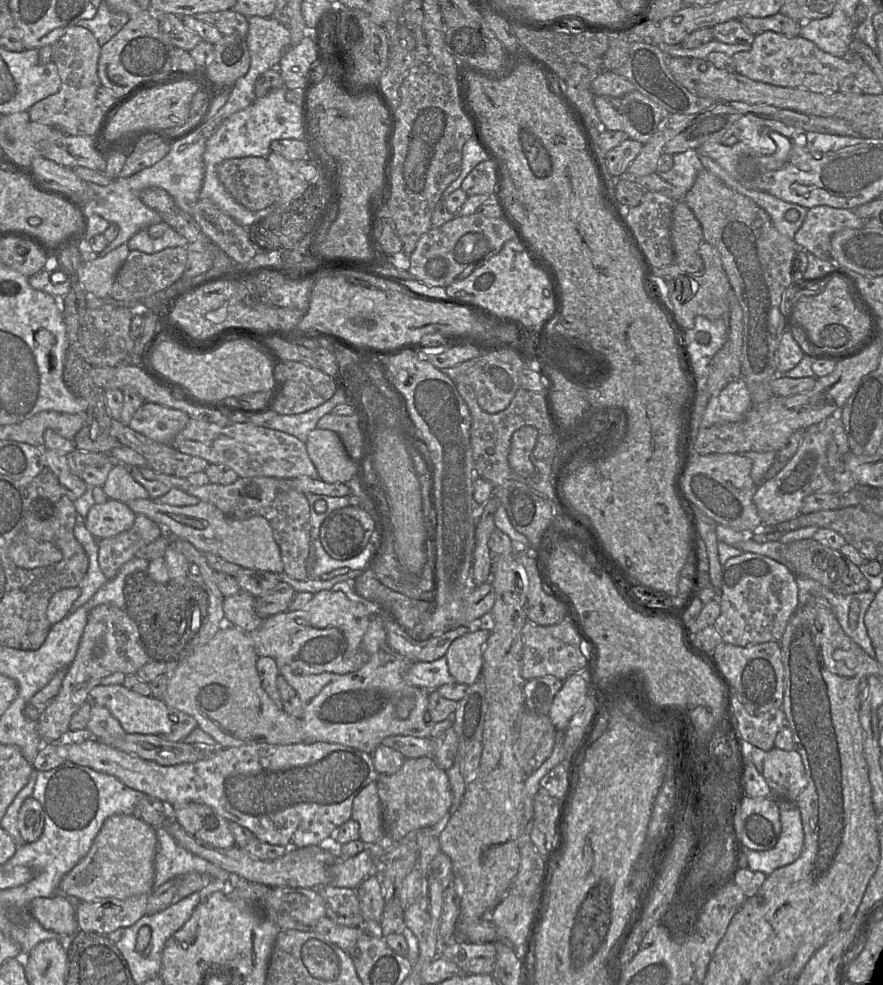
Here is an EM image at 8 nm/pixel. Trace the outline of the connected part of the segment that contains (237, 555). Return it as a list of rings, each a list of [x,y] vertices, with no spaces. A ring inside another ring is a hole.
[[[147,498],[130,500],[127,505],[136,515],[144,515],[159,525],[171,538],[186,540],[203,554],[212,553],[242,568],[275,574],[284,572],[280,549],[270,524],[261,516],[246,520],[232,519],[204,501],[192,506],[172,506]]]

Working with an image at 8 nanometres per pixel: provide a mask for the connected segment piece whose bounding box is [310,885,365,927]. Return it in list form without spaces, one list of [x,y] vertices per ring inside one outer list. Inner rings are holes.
[[[323,885],[310,889],[317,889],[318,893],[322,896],[326,904],[326,916],[333,922],[347,927],[363,927],[365,920],[355,889],[340,888],[331,885]]]

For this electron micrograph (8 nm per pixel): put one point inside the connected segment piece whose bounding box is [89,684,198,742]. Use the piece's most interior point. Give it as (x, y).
(141, 714)

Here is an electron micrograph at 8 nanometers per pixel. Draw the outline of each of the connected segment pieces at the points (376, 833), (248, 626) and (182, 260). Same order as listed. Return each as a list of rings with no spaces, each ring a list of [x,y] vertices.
[[[376,782],[368,784],[354,799],[352,819],[359,823],[360,839],[373,844],[384,836],[382,807]]]
[[[239,590],[236,594],[224,598],[224,624],[243,630],[248,635],[256,630],[263,619],[254,610],[255,597],[248,592]]]
[[[169,247],[153,254],[131,250],[115,278],[110,297],[123,303],[138,303],[170,287],[184,272],[188,253],[186,247]]]

